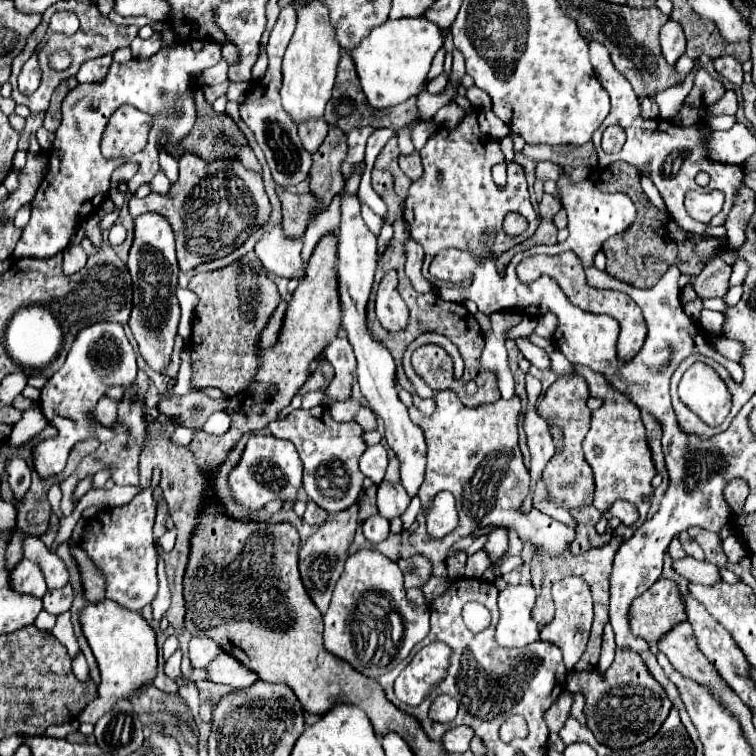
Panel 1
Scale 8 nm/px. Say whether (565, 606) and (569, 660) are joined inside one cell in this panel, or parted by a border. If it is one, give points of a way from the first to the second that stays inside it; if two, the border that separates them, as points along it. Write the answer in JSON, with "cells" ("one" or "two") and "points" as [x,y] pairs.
{"cells":"one","points":[[566,633]]}

